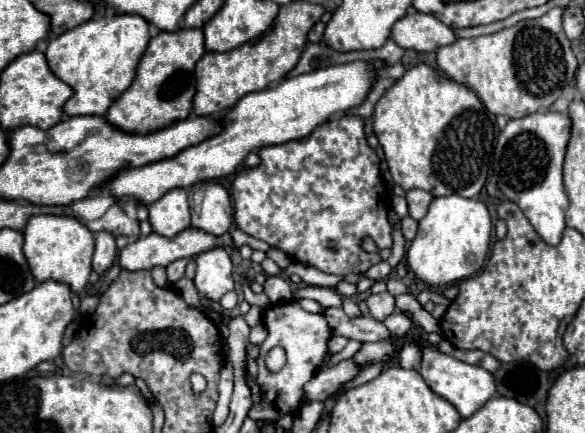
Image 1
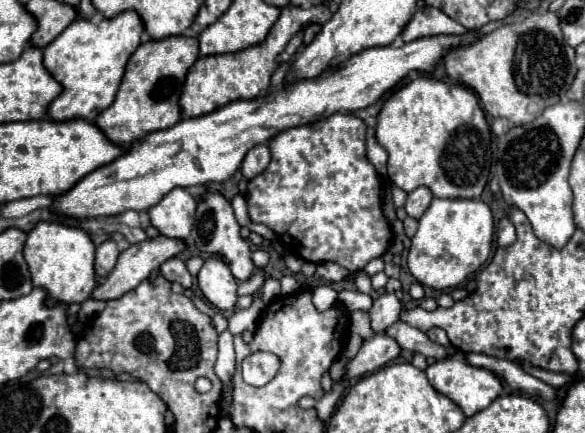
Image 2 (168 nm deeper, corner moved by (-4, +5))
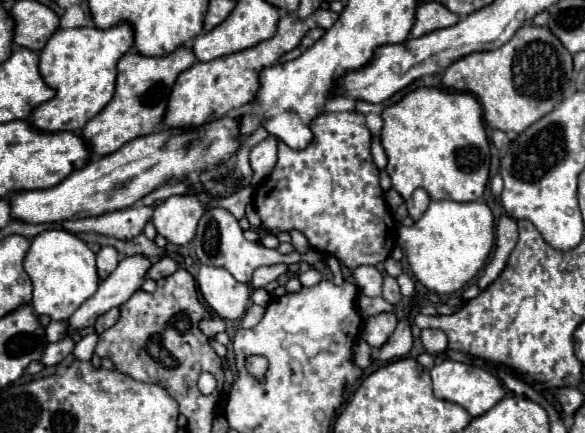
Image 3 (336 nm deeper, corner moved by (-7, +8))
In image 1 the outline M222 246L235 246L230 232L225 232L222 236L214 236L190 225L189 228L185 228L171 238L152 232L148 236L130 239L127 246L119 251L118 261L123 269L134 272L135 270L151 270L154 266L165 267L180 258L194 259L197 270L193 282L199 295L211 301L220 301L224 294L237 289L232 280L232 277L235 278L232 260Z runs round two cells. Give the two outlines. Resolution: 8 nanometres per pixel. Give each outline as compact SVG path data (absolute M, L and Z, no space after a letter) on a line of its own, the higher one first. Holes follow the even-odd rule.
M190 225L189 228L185 228L185 230L176 234L176 236L171 236L171 238L152 232L148 236L130 239L127 246L119 251L118 261L123 269L132 272L135 270L151 270L154 266L168 266L168 264L180 258L195 259L195 256L202 252L222 246L235 246L230 232L225 232L222 236L214 236Z
M222 247L211 248L195 256L197 270L193 279L199 295L211 301L220 301L224 294L234 291L235 274L232 260Z

